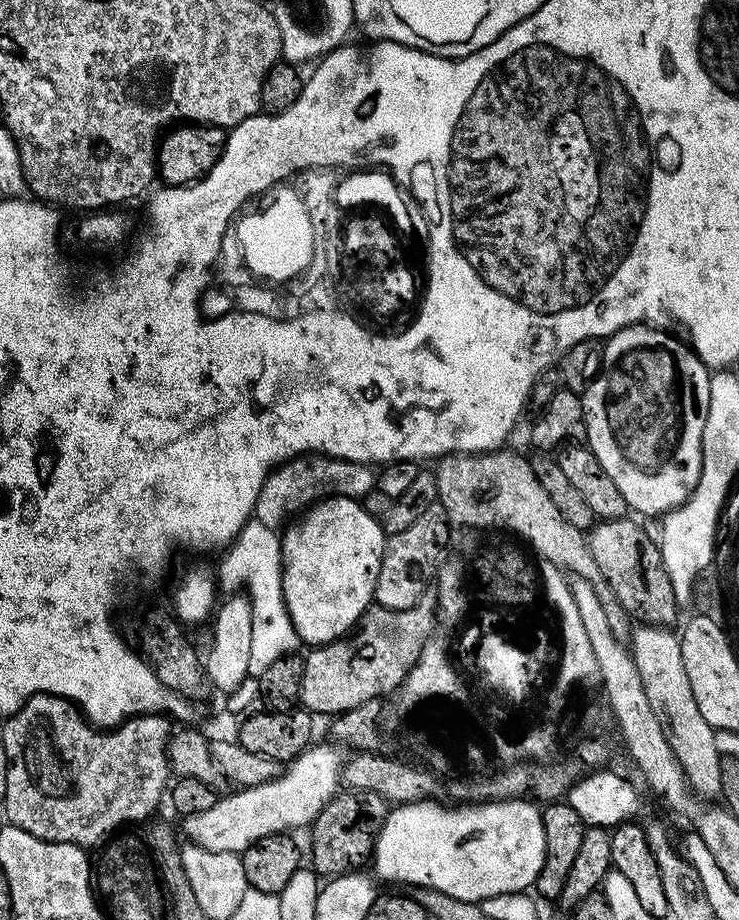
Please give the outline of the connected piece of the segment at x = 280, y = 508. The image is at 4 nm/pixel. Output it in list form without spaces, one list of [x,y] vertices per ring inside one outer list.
[[[323,454],[311,458],[293,458],[273,468],[264,479],[254,516],[262,522],[262,526],[279,529],[297,514],[329,496],[363,498],[376,487],[376,478],[377,473],[367,464],[351,464],[349,460],[334,460]]]

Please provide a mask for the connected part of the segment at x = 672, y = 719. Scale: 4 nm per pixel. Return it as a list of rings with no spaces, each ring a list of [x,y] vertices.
[[[668,626],[636,627],[630,632],[630,651],[638,666],[650,710],[654,710],[662,726],[666,742],[670,742],[670,750],[674,752],[674,758],[678,758],[689,788],[697,797],[719,797],[722,753],[716,745],[718,732],[706,722],[706,718],[702,718],[702,710],[698,710],[698,702],[694,702],[694,690],[690,690],[690,678],[686,678],[686,666],[682,662],[680,637]]]

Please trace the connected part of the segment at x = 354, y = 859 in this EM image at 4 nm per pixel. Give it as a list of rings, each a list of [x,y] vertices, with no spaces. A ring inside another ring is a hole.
[[[340,790],[325,804],[310,825],[312,831],[311,867],[321,877],[342,876],[361,867],[364,856],[371,857],[376,836],[390,811],[389,801],[373,792]]]

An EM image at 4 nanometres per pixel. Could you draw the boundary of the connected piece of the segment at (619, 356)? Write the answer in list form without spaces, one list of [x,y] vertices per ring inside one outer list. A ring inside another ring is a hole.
[[[631,324],[628,328],[618,330],[613,336],[603,341],[604,365],[600,367],[600,373],[592,379],[588,389],[582,393],[584,401],[584,432],[588,440],[586,447],[598,458],[602,470],[610,474],[610,482],[618,486],[622,498],[626,498],[629,509],[634,513],[641,512],[644,516],[663,517],[665,513],[672,512],[675,508],[688,501],[695,487],[698,486],[698,478],[702,470],[702,434],[706,430],[706,414],[710,410],[710,369],[707,364],[698,359],[696,353],[679,335],[671,336],[671,331],[655,327],[651,324]]]

